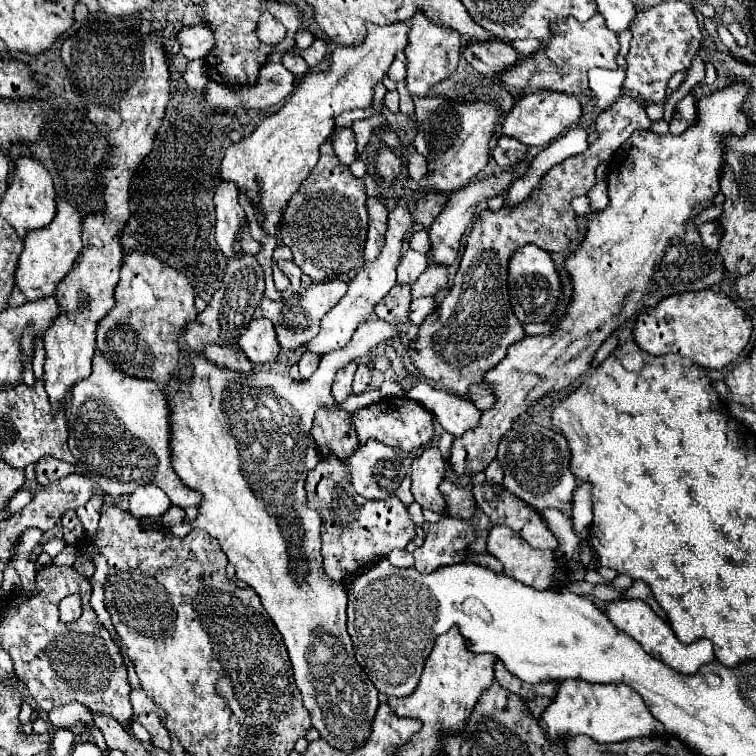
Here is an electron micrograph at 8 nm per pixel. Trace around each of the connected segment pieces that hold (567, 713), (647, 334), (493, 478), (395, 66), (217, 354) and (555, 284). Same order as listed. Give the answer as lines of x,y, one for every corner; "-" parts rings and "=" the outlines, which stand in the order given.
564,679
558,687
556,697
544,709
542,721
550,741
564,737
588,735
598,743
618,743
624,739
663,735
663,724
655,719
636,691
625,683
590,683
578,679
=
704,289
664,297
656,307
648,307
634,325
634,341
650,355
676,353
690,357
704,369
722,369
732,363
750,341
752,323
724,293
=
496,459
486,467
486,471
484,471
484,473
486,473
486,481
496,483
496,485
498,485
498,483
502,483
502,477
504,477
504,475
502,475
502,469
500,469
500,465
498,465
498,461
496,461
=
394,59
394,63
392,63
392,65
390,65
390,69
388,69
388,77
390,77
394,83
402,81
402,79
406,77
406,65
404,65
402,61
=
208,347
204,351
204,357
222,367
222,369
230,369
230,371
236,371
236,373
250,373
254,369
252,363
248,363
248,359
244,359
244,355
240,353
238,347
=
524,245
510,259
510,293
512,293
512,309
520,323
548,323
554,317
562,295
562,281
554,267
554,259
548,251
538,245

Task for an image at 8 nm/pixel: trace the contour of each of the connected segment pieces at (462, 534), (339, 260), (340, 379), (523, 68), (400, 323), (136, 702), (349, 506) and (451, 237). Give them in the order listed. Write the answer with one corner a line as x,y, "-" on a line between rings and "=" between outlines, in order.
442,515
440,521
424,521
424,545
414,551
416,565
420,573
436,571
442,565
460,563
464,559
466,547
474,541
476,531
468,521
=
330,139
320,147
320,161
314,167
312,175
304,179
300,191
292,195
288,207
284,211
284,223
280,223
280,237
286,247
294,253
294,263
312,279
312,281
328,281
338,275
344,275
352,269
360,269
364,265
364,245
368,231
368,209
366,209
366,191
364,179
358,179
350,173
346,165
336,159
=
354,361
348,363
344,369
340,369
336,373
336,379
334,379
334,385
332,385
332,395
336,397
338,403
344,403
350,393
352,393
352,379
354,379
354,373
356,373
358,364
=
596,13
592,19
588,19
586,23
580,23
574,17
566,17
562,21
554,21
550,25
550,39
544,47
546,57
552,63
552,71
554,73
528,73
528,57
520,59
520,63
508,67
506,71
500,73
500,83
520,89
522,93
528,91
536,91
536,89
552,89
552,91
564,91
568,95
572,93
588,93
588,79
586,79
586,71
592,67
604,67
604,69
612,69
614,67
614,57
620,51
620,43
618,43
618,33
610,31
606,27
606,19
=
396,285
392,291
376,305
376,315
398,329
400,343
410,349
412,339
408,339
408,305
410,305
410,285
=
132,689
130,693
130,701
132,707
134,707
134,717
130,719
130,723
132,723
140,713
150,713
150,711
152,711
152,713
156,713
156,715
160,715
160,717
164,715
164,713
162,713
162,711
148,699
148,695
144,695
142,689
=
334,455
322,459
320,465
308,473
306,493
308,507
316,509
322,517
324,569
336,583
342,583
344,579
358,575
362,569
372,567
396,547
406,549
416,535
416,525
398,497
390,497
386,501
370,501
360,497
352,489
348,467
=
522,161
522,163
516,167
516,171
512,171
512,173
502,173
502,175
492,175
492,177
486,177
486,179
476,179
476,181
472,181
470,185
466,185
466,187
458,189
456,193
452,193
452,195
450,195
450,201
448,201
448,205
446,205
446,209
438,215
438,219
434,219
434,223
432,223
430,231
428,231
428,235
430,235
430,249
426,251
428,263
436,263
436,265
444,265
444,267
452,265
452,261
454,261
456,255
458,255
460,237
462,237
462,233
466,231
466,227
470,225
470,219
472,219
472,215
474,215
474,211
476,211
476,205
478,205
480,201
488,199
488,197
494,197
494,195
498,195
498,193
504,193
504,191
512,185
512,181
514,181
516,177
520,177
520,175
526,173
526,169
528,169
528,161

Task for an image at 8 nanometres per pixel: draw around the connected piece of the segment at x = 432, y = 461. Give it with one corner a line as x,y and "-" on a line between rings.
436,447
426,449
412,463
412,495
422,505
422,509
430,509
434,513
444,513
444,495
440,495
440,483
446,477
446,463

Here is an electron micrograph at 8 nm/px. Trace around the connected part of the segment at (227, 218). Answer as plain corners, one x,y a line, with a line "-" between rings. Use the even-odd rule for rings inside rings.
216,183
214,187
214,205
216,205
216,243
220,251
234,259
238,251
234,245
242,247
242,253
258,255
260,243
250,237
248,219
238,203
238,187
234,183

